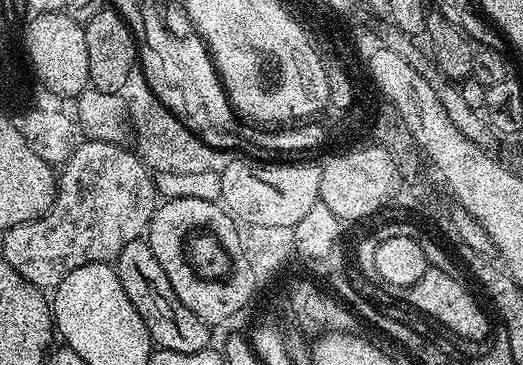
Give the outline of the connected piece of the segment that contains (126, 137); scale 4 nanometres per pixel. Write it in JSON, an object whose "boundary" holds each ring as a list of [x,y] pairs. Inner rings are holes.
{"boundary":[[[127,85],[121,91],[114,93],[93,94],[92,105],[96,111],[94,115],[86,110],[78,109],[77,120],[87,124],[85,133],[89,138],[96,141],[110,142],[114,147],[122,151],[130,151],[129,157],[136,161],[144,169],[145,177],[148,177],[149,185],[152,186],[152,209],[149,210],[147,221],[144,221],[143,229],[136,233],[136,241],[152,242],[152,225],[156,221],[159,208],[164,207],[170,198],[196,198],[217,202],[221,195],[222,170],[221,169],[164,169],[164,165],[152,165],[148,161],[148,153],[140,149],[140,121],[132,117],[132,105],[128,105],[128,98],[124,92]],[[84,122],[84,123],[83,123]]]}

